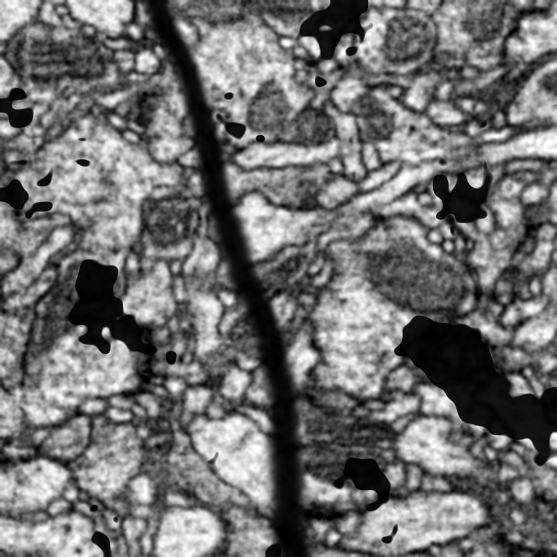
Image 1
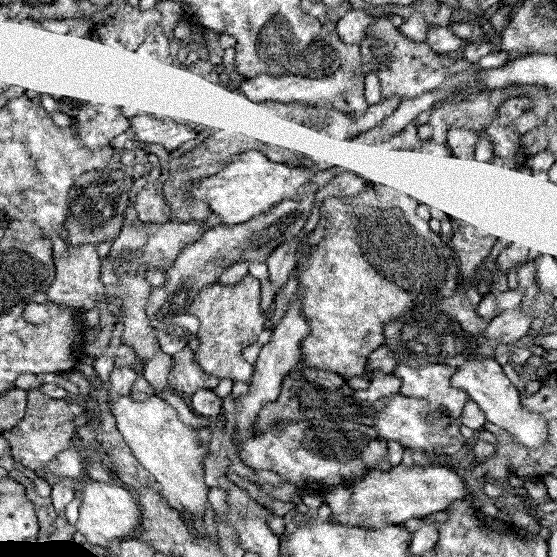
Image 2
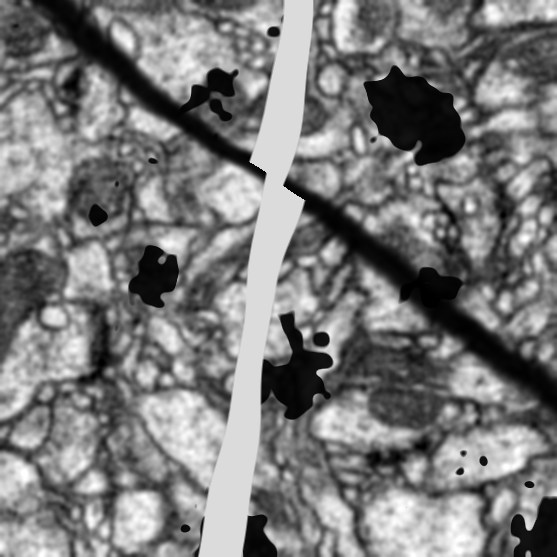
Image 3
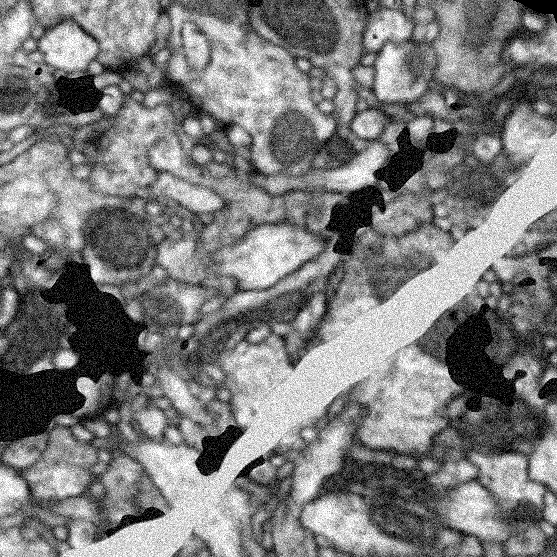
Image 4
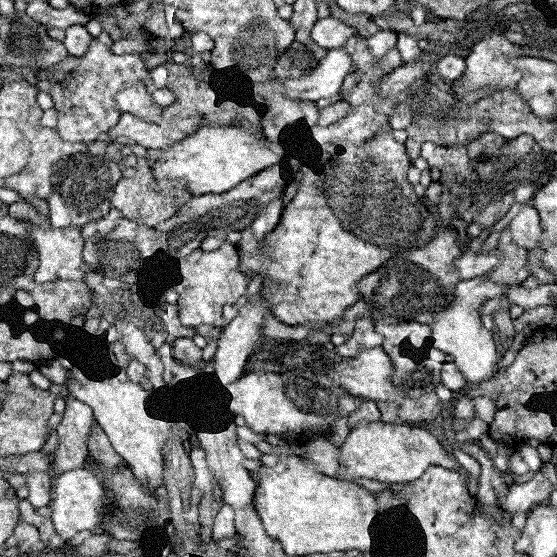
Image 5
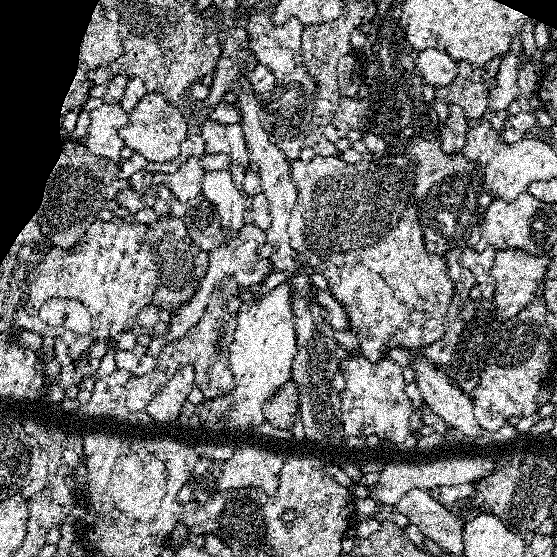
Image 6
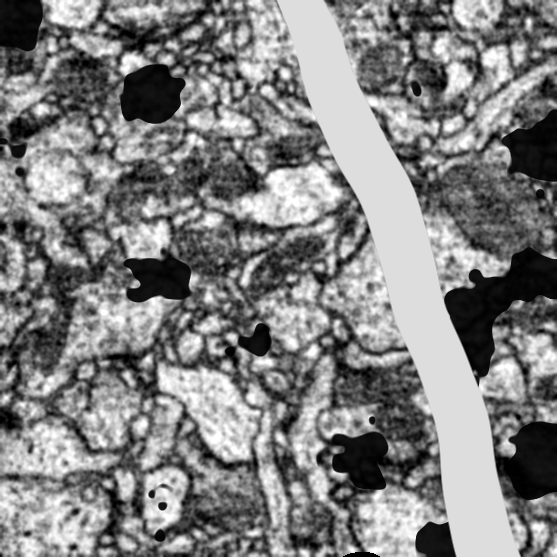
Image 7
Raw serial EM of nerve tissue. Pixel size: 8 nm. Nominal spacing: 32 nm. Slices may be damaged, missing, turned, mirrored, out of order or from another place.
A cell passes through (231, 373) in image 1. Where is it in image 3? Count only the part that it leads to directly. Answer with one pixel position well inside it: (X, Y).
(186, 372)

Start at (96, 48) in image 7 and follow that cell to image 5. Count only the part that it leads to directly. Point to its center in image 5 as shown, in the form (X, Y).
(41, 12)

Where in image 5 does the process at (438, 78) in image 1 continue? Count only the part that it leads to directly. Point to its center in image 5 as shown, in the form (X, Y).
(384, 45)

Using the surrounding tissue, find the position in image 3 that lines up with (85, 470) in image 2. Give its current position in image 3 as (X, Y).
(115, 482)

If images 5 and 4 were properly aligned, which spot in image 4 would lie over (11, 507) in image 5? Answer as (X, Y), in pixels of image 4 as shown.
(49, 549)

